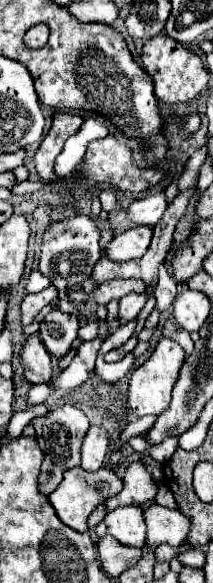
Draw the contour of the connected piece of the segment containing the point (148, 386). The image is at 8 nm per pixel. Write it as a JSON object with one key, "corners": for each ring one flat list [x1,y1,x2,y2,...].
{"corners":[[162,336,152,352,152,356,132,372,128,380,128,408,136,416,146,414,162,414,170,406,170,394,174,388,174,382,178,380,178,372,184,362,184,350,178,342]]}

